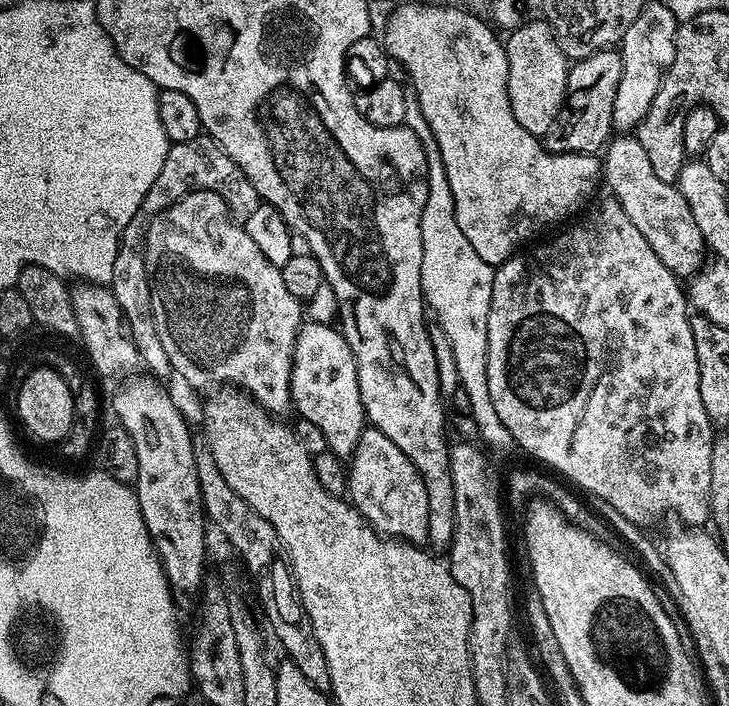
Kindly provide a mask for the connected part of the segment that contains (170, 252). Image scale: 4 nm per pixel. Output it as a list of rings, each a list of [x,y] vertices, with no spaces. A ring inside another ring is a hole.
[[[201,188],[186,193],[178,202],[174,202],[164,212],[157,212],[155,216],[147,221],[144,230],[144,257],[146,258],[146,274],[150,282],[150,302],[154,314],[154,326],[158,330],[158,338],[162,338],[162,346],[166,350],[166,358],[170,358],[170,366],[173,373],[181,376],[186,383],[198,391],[204,392],[207,388],[216,388],[219,384],[232,384],[237,389],[243,390],[264,408],[269,414],[284,414],[280,412],[289,411],[292,408],[292,391],[290,390],[290,374],[292,373],[292,355],[296,345],[296,335],[300,332],[302,323],[301,301],[286,290],[282,282],[280,269],[274,267],[254,246],[250,234],[246,234],[243,226],[234,225],[234,217],[228,211],[228,204],[216,192],[207,192]]]

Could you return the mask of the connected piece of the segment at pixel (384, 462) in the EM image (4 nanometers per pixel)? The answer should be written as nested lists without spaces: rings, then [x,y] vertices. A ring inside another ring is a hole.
[[[371,426],[362,430],[347,470],[347,499],[353,508],[364,515],[371,528],[382,536],[417,546],[427,541],[430,502],[426,498],[422,474],[418,474],[414,462],[410,462],[410,458],[406,458],[406,454],[402,454],[402,450],[398,450],[398,446],[394,446],[394,442],[382,434],[382,430]]]

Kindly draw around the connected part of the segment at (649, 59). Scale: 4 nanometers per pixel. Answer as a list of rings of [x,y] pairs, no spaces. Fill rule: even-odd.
[[[650,2],[642,14],[630,22],[630,30],[626,30],[624,39],[618,45],[622,58],[622,82],[618,82],[612,119],[612,127],[617,133],[631,133],[640,125],[642,118],[646,118],[646,110],[650,110],[650,102],[654,102],[654,94],[658,94],[665,71],[670,62],[674,62],[677,27],[676,16],[664,2]]]

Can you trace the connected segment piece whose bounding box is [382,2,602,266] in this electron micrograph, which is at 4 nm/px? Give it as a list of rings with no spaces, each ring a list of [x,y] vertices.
[[[436,2],[436,4],[400,4],[389,14],[388,21],[384,24],[382,43],[389,57],[395,63],[397,60],[404,67],[404,72],[408,75],[409,81],[407,80],[407,83],[410,85],[410,91],[418,98],[418,106],[438,142],[438,150],[442,150],[442,166],[446,166],[446,178],[450,182],[450,194],[454,194],[456,217],[458,218],[458,226],[462,229],[462,234],[466,234],[466,239],[470,242],[470,246],[474,246],[474,250],[478,254],[478,258],[482,258],[482,262],[499,266],[514,255],[519,249],[516,247],[523,240],[538,235],[543,228],[548,228],[551,224],[566,219],[567,216],[573,215],[572,217],[575,217],[593,199],[591,196],[595,194],[596,187],[601,187],[602,184],[602,160],[599,155],[590,152],[549,152],[537,137],[532,136],[526,130],[522,130],[522,126],[518,126],[518,118],[514,118],[514,110],[510,110],[506,54],[501,37],[498,38],[495,34],[497,35],[493,25],[489,24],[487,19],[481,18],[475,12],[467,12],[464,8],[451,8],[442,2]]]

